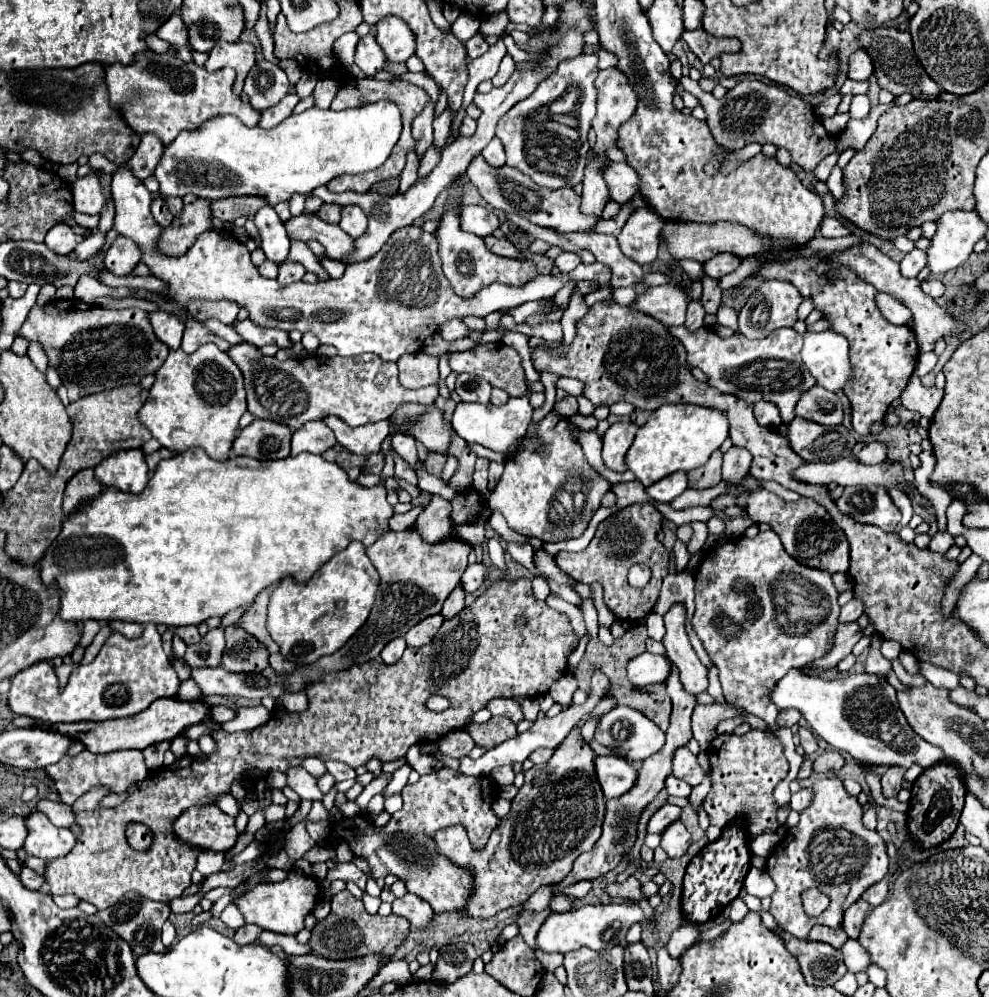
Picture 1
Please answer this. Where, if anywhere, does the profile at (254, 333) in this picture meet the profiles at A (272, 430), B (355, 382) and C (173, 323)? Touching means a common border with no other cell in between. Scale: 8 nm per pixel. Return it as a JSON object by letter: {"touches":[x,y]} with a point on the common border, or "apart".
{"A":"apart","B":{"touches":[252,344]},"C":"apart"}

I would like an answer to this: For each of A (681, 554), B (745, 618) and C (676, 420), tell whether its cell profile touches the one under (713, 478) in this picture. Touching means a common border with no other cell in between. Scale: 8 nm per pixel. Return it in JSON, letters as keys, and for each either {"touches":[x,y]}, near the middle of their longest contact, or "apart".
{"A":"apart","B":"apart","C":{"touches":[704,463]}}

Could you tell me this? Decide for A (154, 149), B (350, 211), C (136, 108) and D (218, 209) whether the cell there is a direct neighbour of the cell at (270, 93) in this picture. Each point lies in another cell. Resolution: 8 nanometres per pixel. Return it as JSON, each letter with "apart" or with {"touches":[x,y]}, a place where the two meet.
{"A":"apart","B":"apart","C":{"touches":[254,107]},"D":"apart"}

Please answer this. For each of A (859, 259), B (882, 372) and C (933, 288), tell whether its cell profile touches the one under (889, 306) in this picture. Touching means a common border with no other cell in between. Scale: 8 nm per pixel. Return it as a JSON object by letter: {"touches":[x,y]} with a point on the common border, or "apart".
{"A":{"touches":[898,300]},"B":{"touches":[882,313]},"C":"apart"}

